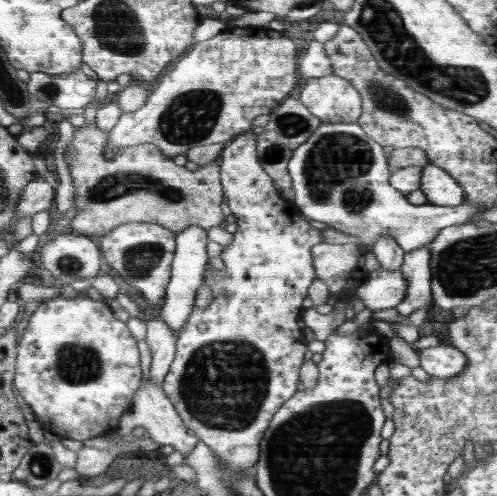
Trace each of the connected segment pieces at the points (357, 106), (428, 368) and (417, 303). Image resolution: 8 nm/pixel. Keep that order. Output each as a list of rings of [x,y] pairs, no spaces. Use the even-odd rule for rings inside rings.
[[[334,73],[308,78],[298,100],[312,116],[327,123],[357,122],[362,112],[362,98],[358,90]]]
[[[436,344],[430,348],[418,350],[420,366],[431,376],[440,380],[456,378],[468,366],[463,352],[448,344]]]
[[[430,244],[404,253],[400,270],[404,274],[408,288],[404,300],[395,306],[396,312],[402,316],[408,317],[418,308],[434,304],[431,295],[430,260]]]

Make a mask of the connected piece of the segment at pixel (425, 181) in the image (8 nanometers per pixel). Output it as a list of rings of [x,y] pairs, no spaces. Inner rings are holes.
[[[432,164],[423,168],[420,191],[424,192],[427,203],[436,206],[452,207],[465,202],[464,188],[448,172]]]

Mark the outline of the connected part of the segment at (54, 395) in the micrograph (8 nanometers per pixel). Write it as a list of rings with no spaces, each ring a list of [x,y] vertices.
[[[56,297],[40,303],[29,317],[20,340],[19,358],[16,359],[16,388],[34,411],[45,431],[58,438],[88,440],[119,432],[118,420],[132,408],[132,397],[140,388],[140,356],[136,340],[130,336],[124,322],[120,322],[111,305],[92,297]]]

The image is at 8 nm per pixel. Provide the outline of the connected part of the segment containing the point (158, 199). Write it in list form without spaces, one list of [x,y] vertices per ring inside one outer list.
[[[96,121],[74,128],[72,142],[64,150],[64,161],[70,169],[70,178],[76,188],[74,206],[76,218],[71,227],[74,233],[98,237],[128,223],[156,223],[174,233],[179,233],[188,226],[199,226],[208,230],[221,224],[225,218],[220,209],[224,201],[223,186],[220,180],[218,162],[211,163],[197,170],[187,170],[185,166],[176,166],[171,158],[162,155],[158,145],[140,144],[114,151],[114,157],[107,159],[107,145],[110,133],[100,129]]]

